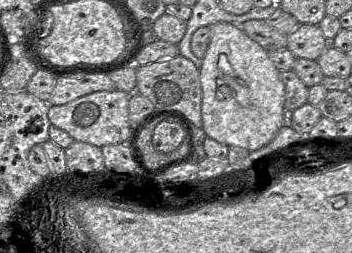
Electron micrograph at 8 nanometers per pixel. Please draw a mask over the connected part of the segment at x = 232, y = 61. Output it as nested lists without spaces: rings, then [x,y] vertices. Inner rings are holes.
[[[217,22],[202,59],[203,130],[207,137],[249,152],[270,143],[284,126],[285,86],[268,52],[248,37],[239,25]]]

